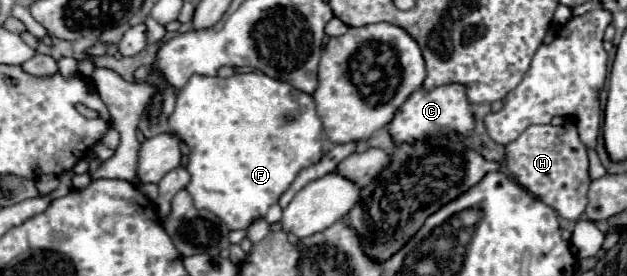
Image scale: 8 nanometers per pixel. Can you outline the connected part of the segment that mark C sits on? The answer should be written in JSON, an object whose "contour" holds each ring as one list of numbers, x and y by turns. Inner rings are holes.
{"contour":[[449,84,449,86,439,86,433,90,417,90,409,96,409,100,397,110,395,118,389,124,389,132,393,140,399,142,409,142,413,144,415,140,425,140,427,136,437,136,445,134,447,130,457,130,465,138,473,132,473,114,469,110,469,100,465,96,465,88,459,84]]}

